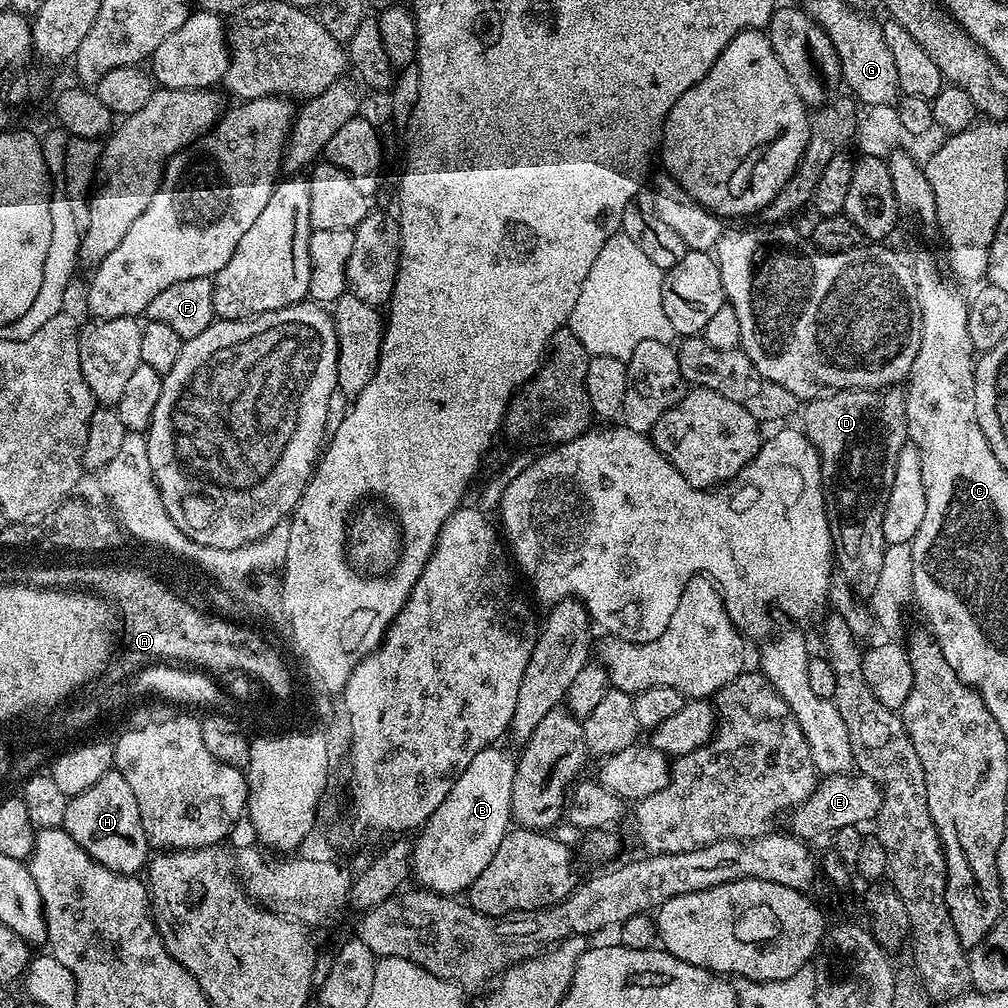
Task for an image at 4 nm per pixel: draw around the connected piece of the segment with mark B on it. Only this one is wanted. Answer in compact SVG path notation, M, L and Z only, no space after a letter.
M500 746L484 748L478 754L474 754L474 762L470 762L470 766L466 766L466 770L462 770L462 774L453 782L450 794L446 794L446 798L442 802L442 806L438 806L438 810L434 810L434 814L430 814L430 818L425 820L419 829L420 837L414 840L412 844L412 870L411 875L417 876L419 883L423 885L427 891L433 894L456 894L452 892L463 893L472 887L472 884L478 878L478 874L482 874L482 870L486 870L486 866L490 866L490 858L494 858L494 850L498 850L498 842L502 842L502 838L510 830L510 821L512 820L512 803L510 802L510 794L514 790L514 778L516 777L516 760L508 752L503 752Z

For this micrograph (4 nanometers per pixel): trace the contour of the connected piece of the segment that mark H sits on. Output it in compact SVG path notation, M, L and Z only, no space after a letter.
M109 770L82 794L71 797L66 806L65 830L102 866L112 872L119 872L125 878L135 877L135 872L145 871L150 860L150 845L146 830L142 830L142 814L138 810L138 798L130 790L130 782L122 774Z

